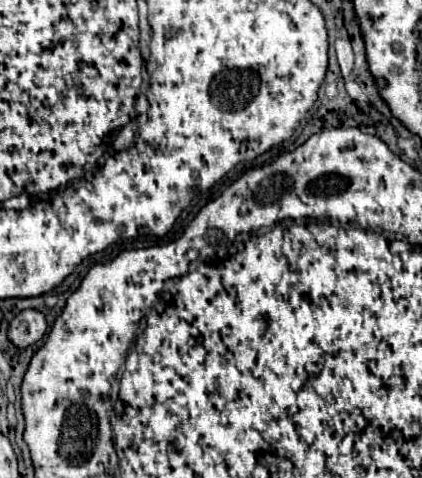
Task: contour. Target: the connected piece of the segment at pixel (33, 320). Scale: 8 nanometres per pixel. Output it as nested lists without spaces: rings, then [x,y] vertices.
[[[22,310],[10,322],[8,338],[18,348],[26,348],[26,346],[42,340],[46,330],[48,330],[48,324],[46,324],[46,318],[44,318],[44,314],[40,310]]]

